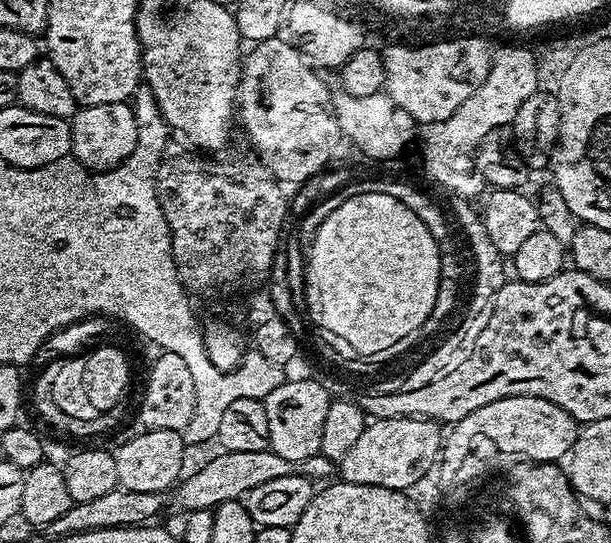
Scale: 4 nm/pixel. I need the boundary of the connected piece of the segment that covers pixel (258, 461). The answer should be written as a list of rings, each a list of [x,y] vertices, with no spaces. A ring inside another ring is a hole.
[[[269,448],[263,450],[239,450],[238,452],[227,452],[212,459],[197,474],[181,480],[176,485],[177,504],[182,513],[194,512],[195,510],[216,509],[228,500],[241,500],[255,486],[263,486],[263,482],[272,482],[275,478],[287,478],[288,476],[308,476],[316,478],[321,482],[328,481],[329,476],[335,472],[335,462],[331,458],[320,454],[300,460],[299,463],[291,462],[287,458],[279,458]],[[329,476],[329,477],[328,477]]]

